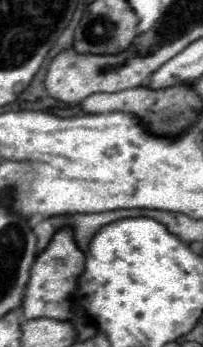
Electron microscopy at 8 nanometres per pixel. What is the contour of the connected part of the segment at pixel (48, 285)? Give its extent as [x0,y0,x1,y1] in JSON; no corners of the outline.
[21,232,85,322]

